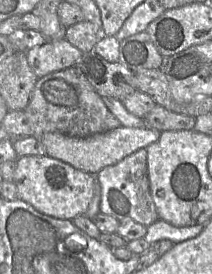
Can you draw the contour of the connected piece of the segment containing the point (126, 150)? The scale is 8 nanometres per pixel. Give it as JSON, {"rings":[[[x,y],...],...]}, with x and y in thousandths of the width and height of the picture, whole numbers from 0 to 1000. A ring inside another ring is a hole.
{"rings":[[[571,456],[519,478],[401,504],[231,482],[203,489],[184,507],[212,536],[217,566],[311,591],[358,617],[453,639],[486,613],[552,599],[665,540],[693,540],[750,507],[755,489],[759,482],[703,460],[590,464]]]}

